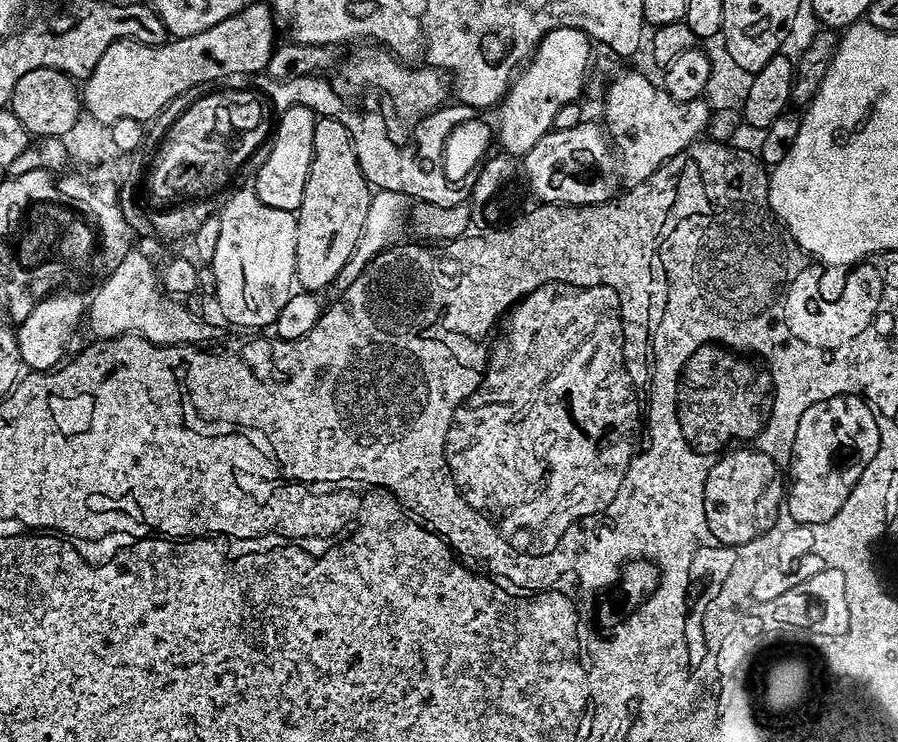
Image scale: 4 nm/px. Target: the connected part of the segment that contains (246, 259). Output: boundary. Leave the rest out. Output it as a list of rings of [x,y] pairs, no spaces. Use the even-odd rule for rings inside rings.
[[[251,187],[238,189],[218,215],[218,246],[210,253],[210,265],[223,319],[240,328],[268,328],[294,293],[296,216],[266,206]]]

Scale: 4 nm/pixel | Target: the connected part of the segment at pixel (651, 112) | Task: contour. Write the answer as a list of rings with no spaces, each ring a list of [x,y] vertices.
[[[624,72],[612,80],[604,96],[607,135],[618,153],[618,164],[628,175],[629,185],[640,184],[667,160],[696,143],[710,124],[707,99],[677,102],[659,83],[647,80],[640,72]]]

